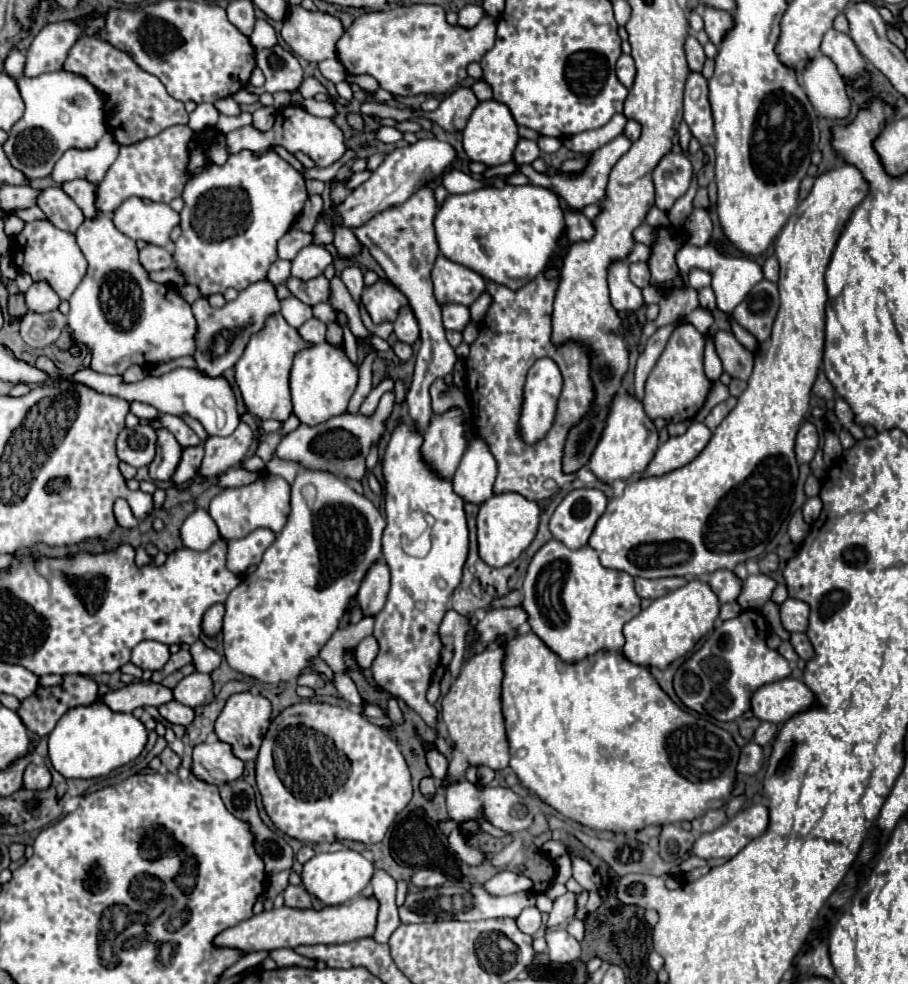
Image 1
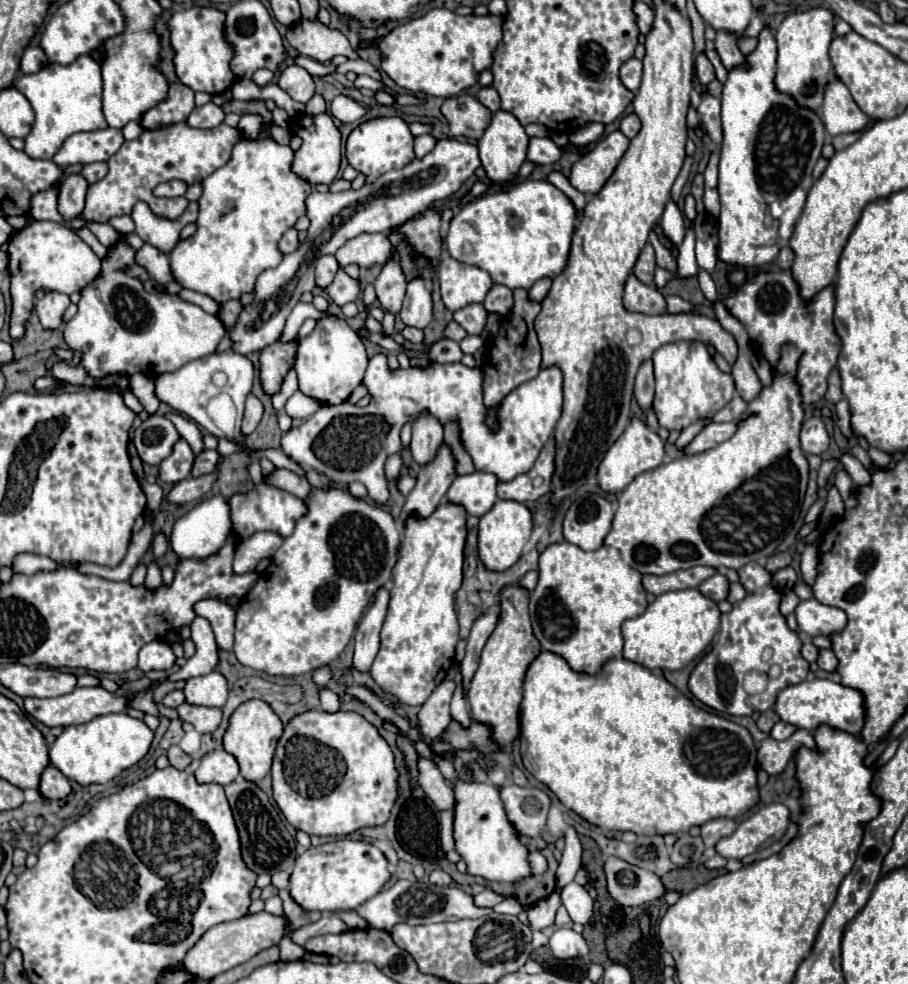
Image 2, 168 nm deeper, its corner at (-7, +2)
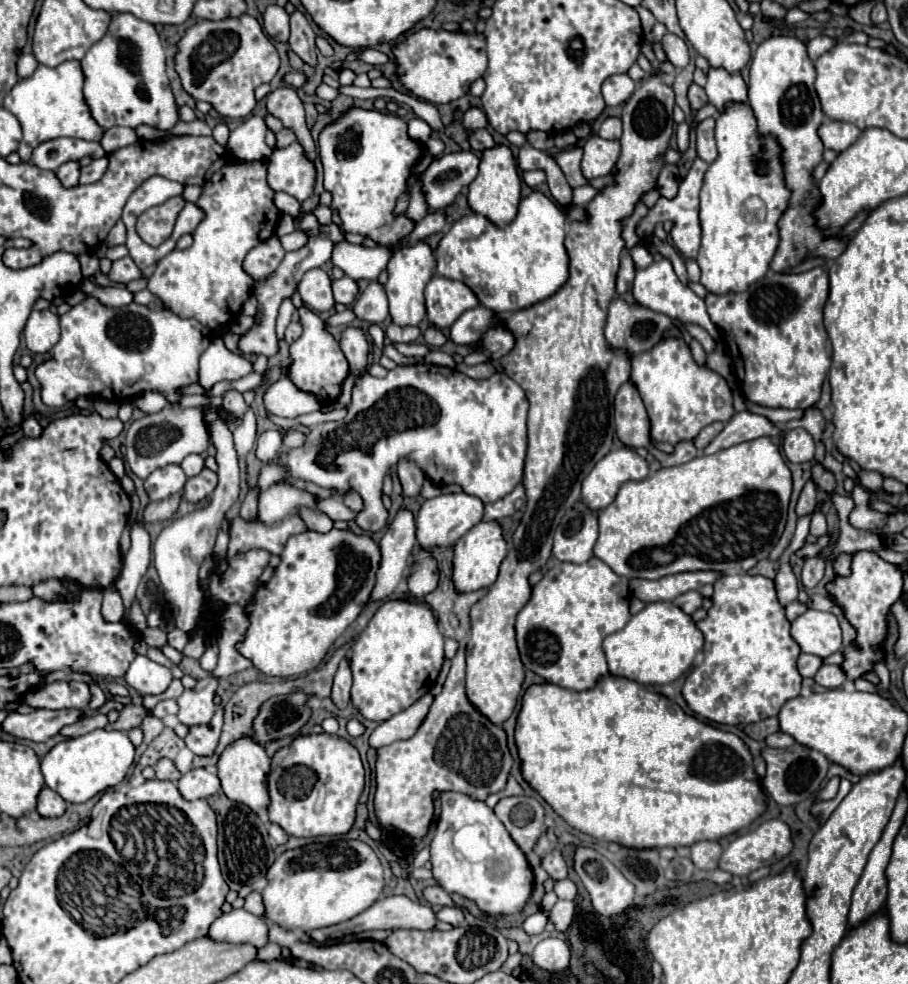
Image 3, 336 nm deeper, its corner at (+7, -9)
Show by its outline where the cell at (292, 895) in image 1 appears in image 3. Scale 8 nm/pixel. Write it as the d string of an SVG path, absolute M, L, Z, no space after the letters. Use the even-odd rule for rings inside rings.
M268 943L268 945L264 945L262 949L258 949L258 957L256 957L256 961L270 963L270 961L274 961L274 959L280 957L280 951L282 951L280 945L276 945L276 943Z

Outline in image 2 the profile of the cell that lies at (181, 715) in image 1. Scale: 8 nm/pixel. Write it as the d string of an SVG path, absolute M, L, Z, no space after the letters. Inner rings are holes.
M192 704L178 706L178 714L184 722L190 722L200 734L214 732L222 720L220 708L206 708L206 706L192 706Z

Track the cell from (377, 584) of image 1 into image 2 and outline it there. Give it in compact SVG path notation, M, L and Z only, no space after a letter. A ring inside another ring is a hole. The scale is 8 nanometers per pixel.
M380 588L376 592L374 604L366 610L364 618L358 624L358 630L354 636L356 646L354 646L354 662L352 662L354 670L358 672L368 672L380 650L380 630L388 610L388 598L390 594L384 588Z

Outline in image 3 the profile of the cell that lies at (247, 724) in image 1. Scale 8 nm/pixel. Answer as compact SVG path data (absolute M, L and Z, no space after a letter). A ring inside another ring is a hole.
M250 735L246 737L240 737L236 739L234 743L230 743L220 759L218 759L218 777L222 781L222 791L238 801L238 803L244 803L248 805L252 811L260 811L260 809L266 809L268 807L268 785L266 785L266 779L268 779L268 771L270 771L270 757L266 755L266 749L256 743Z

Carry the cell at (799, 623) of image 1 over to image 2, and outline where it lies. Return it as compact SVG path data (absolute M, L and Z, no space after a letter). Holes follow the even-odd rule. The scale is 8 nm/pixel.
M802 600L796 608L798 626L808 636L832 636L846 628L848 618L840 608L832 608L828 604L820 604L818 600Z

